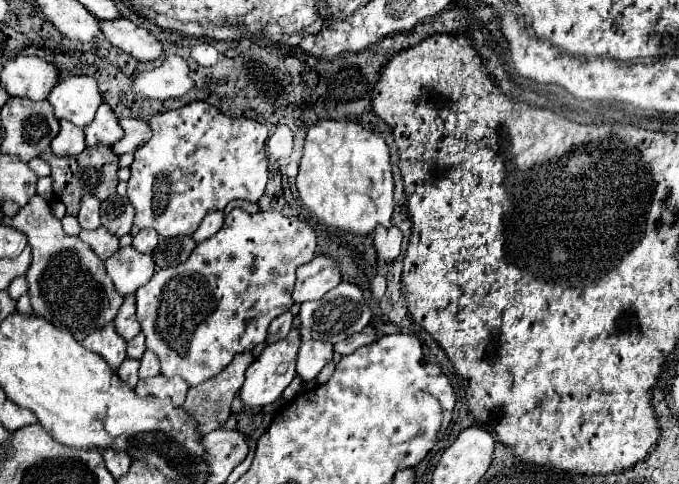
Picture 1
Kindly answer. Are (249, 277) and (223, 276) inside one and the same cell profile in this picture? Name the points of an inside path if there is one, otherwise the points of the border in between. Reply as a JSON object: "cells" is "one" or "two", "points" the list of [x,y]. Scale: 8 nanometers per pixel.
{"cells":"one","points":[[245,273]]}

